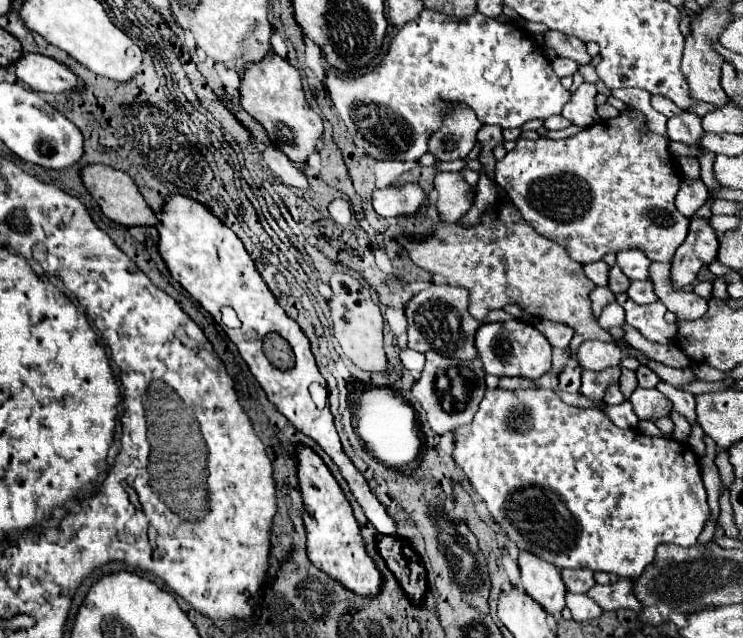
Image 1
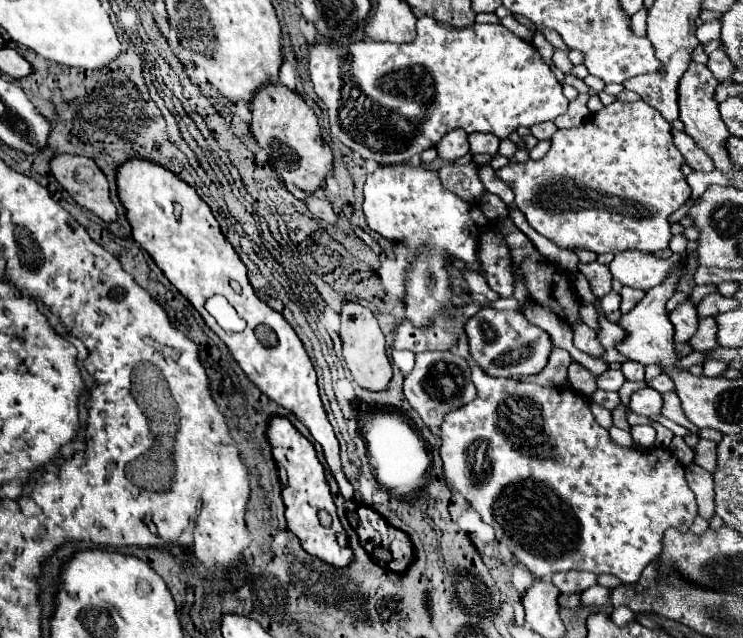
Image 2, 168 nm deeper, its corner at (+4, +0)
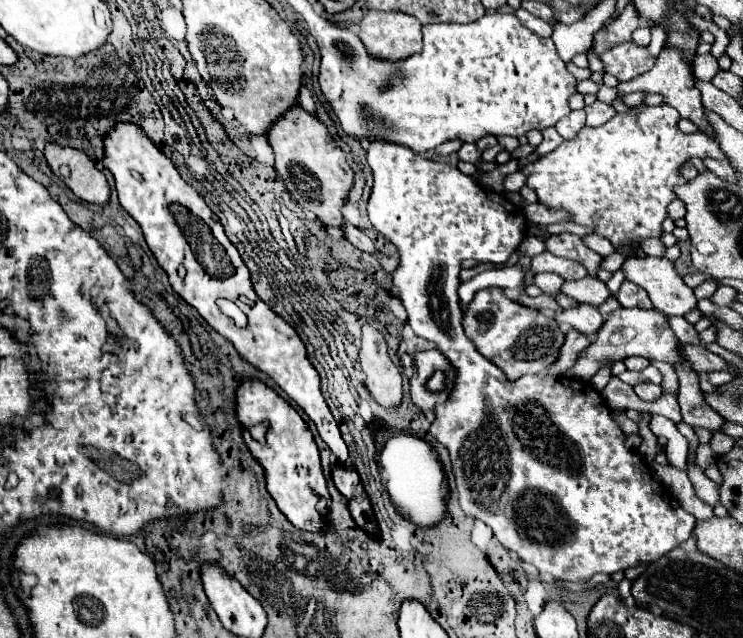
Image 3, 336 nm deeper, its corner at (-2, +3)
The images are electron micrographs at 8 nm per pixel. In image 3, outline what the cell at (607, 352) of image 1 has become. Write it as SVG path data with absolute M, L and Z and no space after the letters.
M577 304L575 308L563 310L559 320L573 326L575 330L591 336L591 338L597 334L597 330L603 324L603 318L601 318L599 310L593 304Z

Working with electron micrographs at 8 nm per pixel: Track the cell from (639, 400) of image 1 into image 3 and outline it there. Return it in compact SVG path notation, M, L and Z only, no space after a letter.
M637 384L637 386L635 386L635 394L637 394L641 400L655 400L655 398L659 398L661 392L663 392L663 390L661 390L661 386L657 386L657 384Z

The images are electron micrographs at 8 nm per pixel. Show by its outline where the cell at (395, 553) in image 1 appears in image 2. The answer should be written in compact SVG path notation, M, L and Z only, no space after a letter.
M359 505L355 513L349 513L349 523L357 531L361 545L379 545L391 553L391 561L385 565L395 573L405 573L415 561L413 543L401 529L389 525L377 511L371 507Z

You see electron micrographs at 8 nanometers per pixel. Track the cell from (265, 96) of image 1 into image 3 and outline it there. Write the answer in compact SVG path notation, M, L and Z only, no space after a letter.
M295 106L295 110L287 110L283 120L275 122L267 134L267 140L275 152L277 172L283 178L291 198L305 212L315 214L325 228L341 230L345 224L341 208L345 206L347 194L353 186L353 170L347 164L345 152L329 134L327 126L319 118L305 112L301 106Z

